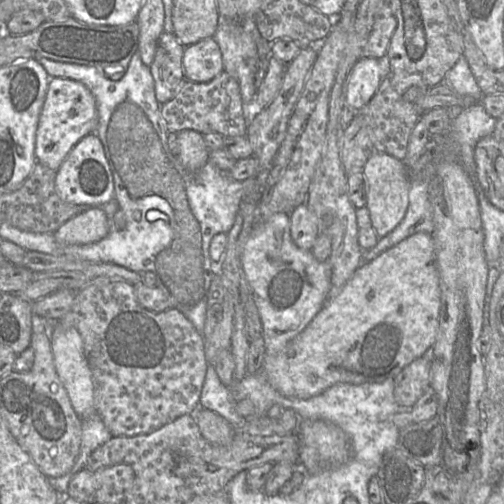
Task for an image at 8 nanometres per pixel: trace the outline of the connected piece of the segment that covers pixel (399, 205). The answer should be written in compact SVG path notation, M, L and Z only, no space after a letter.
M374 151L362 170L366 208L369 211L372 227L379 238L392 232L403 220L409 205L409 191L412 178L404 161L386 153Z

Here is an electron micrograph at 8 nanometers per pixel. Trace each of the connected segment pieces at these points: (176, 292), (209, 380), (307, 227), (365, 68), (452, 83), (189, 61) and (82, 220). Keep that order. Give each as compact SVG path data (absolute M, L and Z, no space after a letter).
M138 53L132 57L125 74L117 80L109 78L102 69L94 66L59 62L48 58L41 58L38 62L49 76L81 82L93 94L98 113L95 134L103 145L113 176L114 200L124 213L125 220L129 216L133 216L135 219L134 212L137 210L137 205L134 199L154 195L164 198L170 205L174 216L173 240L168 248L156 255L155 266L146 260L143 260L143 265L151 272L154 272L156 267L158 288L171 295L174 307L194 325L202 336L206 319L207 292L213 275L219 275L219 265L210 257L211 240L215 235L227 234L231 230L242 202L258 204L269 171L260 171L257 181L255 178L243 181L235 180L229 176L228 171L220 170L211 163L207 163L197 174L188 173L167 144L166 127L161 117L161 103L157 101L155 96L154 79L149 66L143 63Z
M210 365L201 390L199 406L225 418L235 431L246 429L246 419L237 412L236 402L232 398L231 386L223 385L214 367Z
M303 203L298 205L289 217L292 240L299 248L311 250L320 235L315 215Z
M386 57L359 59L353 66L347 83L345 105L355 109L364 107L390 73L391 66Z
M464 55L445 74L441 83L445 83L457 94L473 103L481 103L484 96Z
M213 38L185 46L182 64L185 79L198 83L209 82L224 71L222 53Z
M92 207L63 223L54 232L54 236L62 245L81 245L103 239L110 230L110 222L104 209Z

